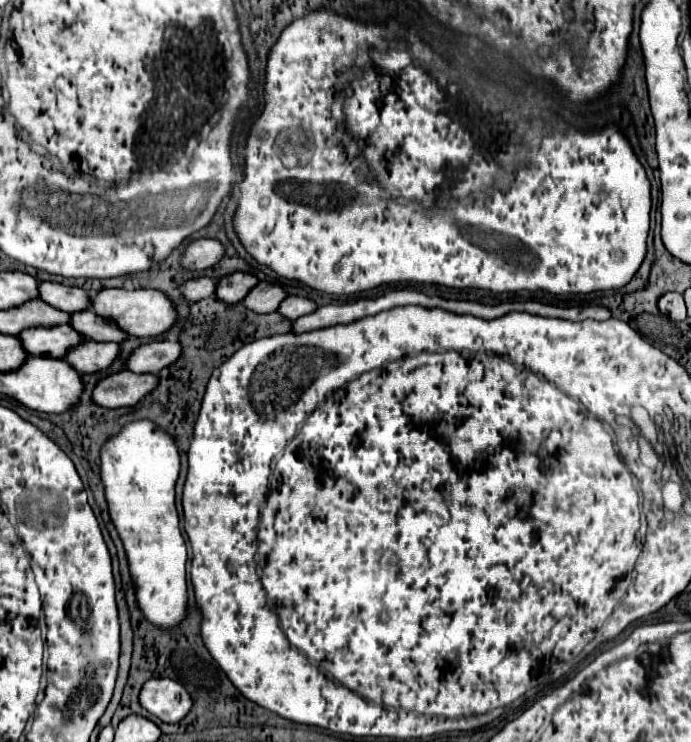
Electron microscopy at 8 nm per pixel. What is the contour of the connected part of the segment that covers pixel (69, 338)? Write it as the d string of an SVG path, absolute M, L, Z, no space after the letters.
M54 325L54 327L30 327L20 331L18 339L28 355L44 355L44 357L64 357L70 345L80 341L80 335L72 331L70 325Z

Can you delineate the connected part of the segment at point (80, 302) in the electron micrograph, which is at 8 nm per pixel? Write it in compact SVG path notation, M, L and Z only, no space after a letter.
M52 281L38 283L38 297L44 303L52 305L54 309L60 309L66 313L82 311L82 309L88 309L88 305L90 305L90 297L86 291L64 285L64 283L52 283Z

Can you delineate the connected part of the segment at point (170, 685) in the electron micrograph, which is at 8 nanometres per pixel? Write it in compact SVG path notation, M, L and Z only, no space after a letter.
M150 679L140 691L140 705L164 723L178 723L192 707L186 689L172 679Z

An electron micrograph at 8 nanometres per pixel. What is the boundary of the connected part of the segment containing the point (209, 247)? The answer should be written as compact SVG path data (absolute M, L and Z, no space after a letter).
M196 239L190 241L186 251L180 257L180 265L182 269L188 271L202 271L202 269L210 269L216 265L216 261L220 261L224 255L224 245L216 239Z

